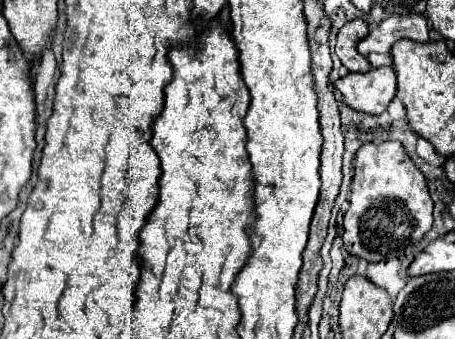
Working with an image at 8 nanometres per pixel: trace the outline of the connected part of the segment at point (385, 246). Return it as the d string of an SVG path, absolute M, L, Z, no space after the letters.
M383 141L383 143L365 143L355 155L355 175L351 183L351 201L349 211L343 217L343 243L345 249L367 261L385 261L391 253L399 253L409 249L411 243L423 239L423 235L433 227L433 201L427 189L425 175L415 167L411 157L405 153L399 141Z

